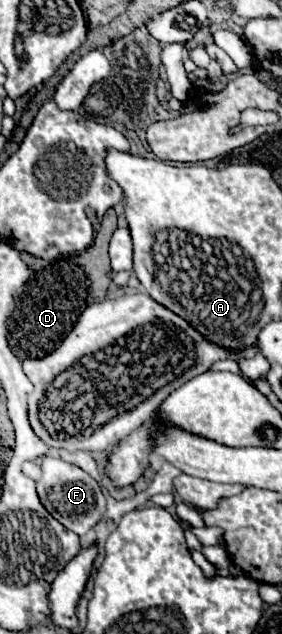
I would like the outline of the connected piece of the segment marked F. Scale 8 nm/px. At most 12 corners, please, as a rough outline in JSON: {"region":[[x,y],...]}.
{"region":[[45,455],[37,493],[79,537],[105,511],[99,483]]}

